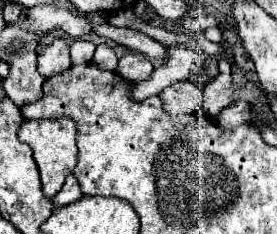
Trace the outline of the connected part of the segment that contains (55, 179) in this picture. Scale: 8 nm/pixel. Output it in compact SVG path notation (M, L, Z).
M57 117L53 121L25 121L19 129L19 139L29 143L33 147L33 157L37 161L37 167L41 171L41 183L45 197L53 199L63 183L65 177L75 169L77 165L77 123L69 117Z

